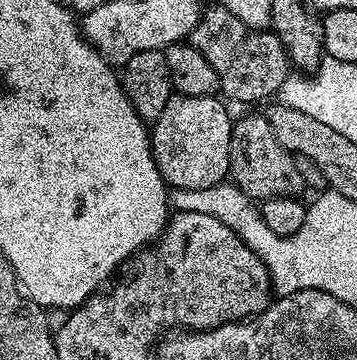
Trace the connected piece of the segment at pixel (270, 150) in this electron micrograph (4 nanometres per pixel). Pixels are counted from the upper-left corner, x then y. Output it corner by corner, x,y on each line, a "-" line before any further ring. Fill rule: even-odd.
252,113
249,117
237,116
233,120
228,171
231,180
248,197
264,199
300,195
304,189
304,177
296,161
297,158
278,143
267,116

